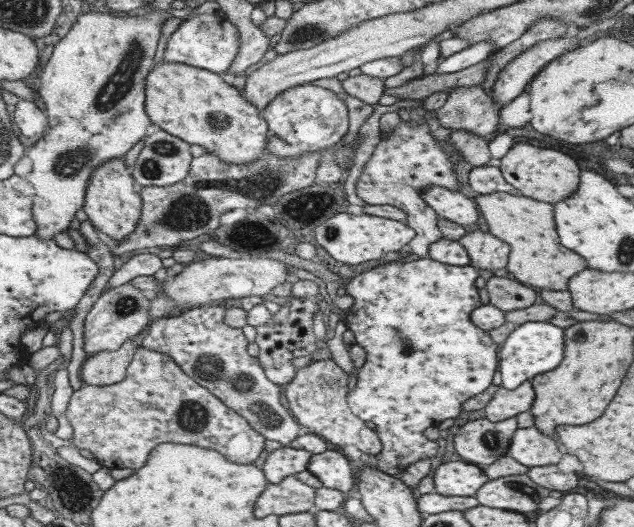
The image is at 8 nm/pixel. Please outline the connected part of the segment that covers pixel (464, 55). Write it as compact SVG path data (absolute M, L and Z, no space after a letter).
M484 39L478 43L471 44L459 52L450 54L448 57L439 59L433 73L440 75L464 70L464 68L484 60L484 58L493 54L497 49L492 41Z

